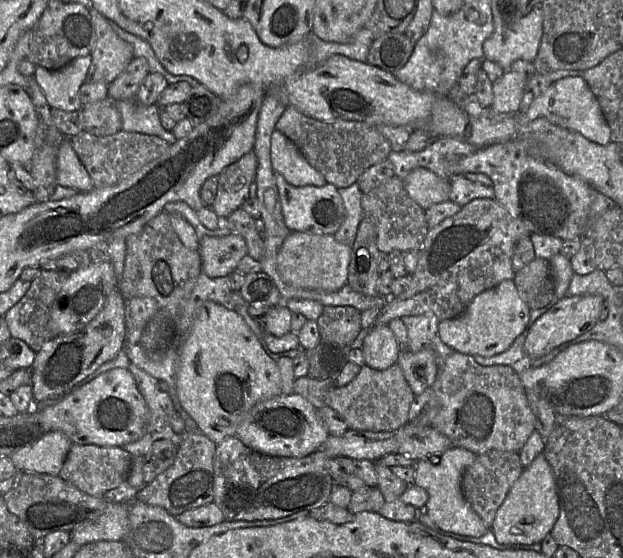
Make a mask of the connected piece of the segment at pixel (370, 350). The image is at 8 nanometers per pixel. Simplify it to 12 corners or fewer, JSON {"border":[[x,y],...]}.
{"border":[[387,325],[363,339],[365,364],[384,370],[397,363],[399,344]]}

